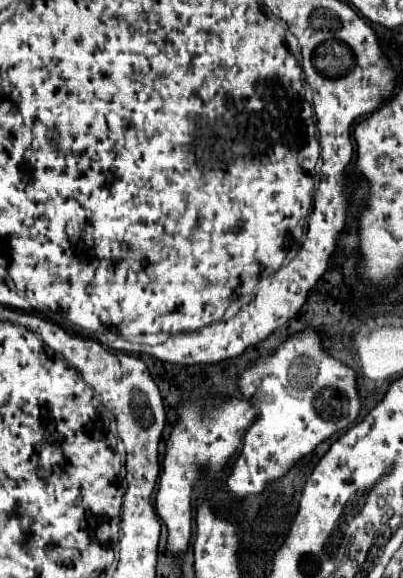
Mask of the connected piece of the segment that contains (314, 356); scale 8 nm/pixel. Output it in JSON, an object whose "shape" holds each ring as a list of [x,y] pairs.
{"shape":[[[305,329],[303,333],[289,337],[271,357],[259,359],[251,369],[241,375],[239,389],[249,401],[256,397],[259,417],[255,419],[255,425],[251,425],[245,433],[243,451],[237,457],[227,479],[227,489],[231,497],[237,499],[251,493],[261,493],[269,481],[283,477],[297,459],[309,455],[321,441],[353,423],[361,409],[353,369],[325,355],[321,349],[321,337],[313,329]]]}

